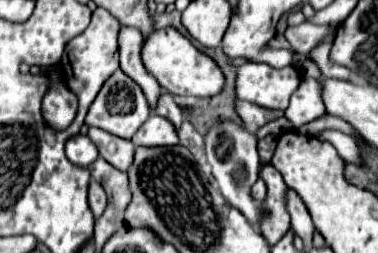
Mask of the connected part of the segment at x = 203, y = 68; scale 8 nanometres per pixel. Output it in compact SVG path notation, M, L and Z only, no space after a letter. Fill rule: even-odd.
M174 27L158 29L148 35L142 43L142 63L156 77L156 81L172 95L192 95L192 97L212 97L224 87L224 75L218 65L198 51L182 33Z

